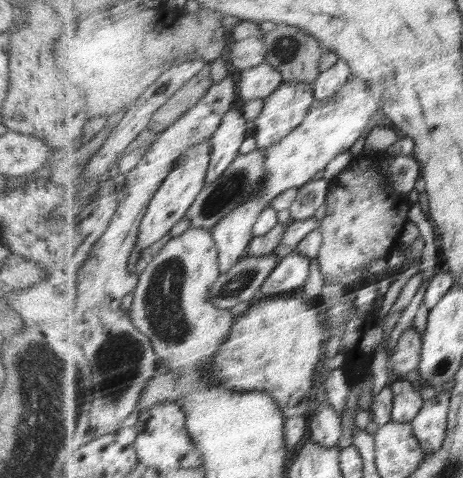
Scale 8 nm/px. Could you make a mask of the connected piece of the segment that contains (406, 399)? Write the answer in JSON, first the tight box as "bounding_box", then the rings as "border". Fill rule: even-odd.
{"bounding_box":[391,377,427,423],"border":[[[411,377],[397,378],[391,386],[395,393],[393,420],[412,423],[422,412],[427,400],[420,392],[416,392]]]}

